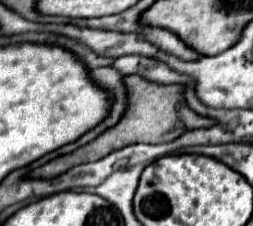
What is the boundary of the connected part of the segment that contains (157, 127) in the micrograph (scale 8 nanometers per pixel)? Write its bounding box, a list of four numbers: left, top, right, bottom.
[29,75,215,179]

